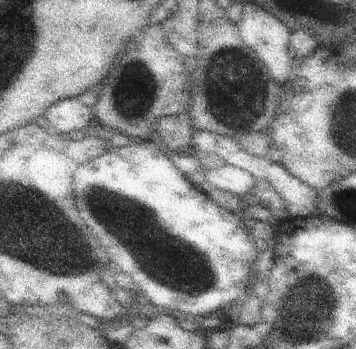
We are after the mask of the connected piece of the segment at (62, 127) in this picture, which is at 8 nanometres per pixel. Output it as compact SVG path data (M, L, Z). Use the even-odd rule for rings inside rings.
M76 97L50 106L45 117L50 122L50 130L62 136L68 136L72 131L90 133L94 131L97 122L96 112L90 110Z

